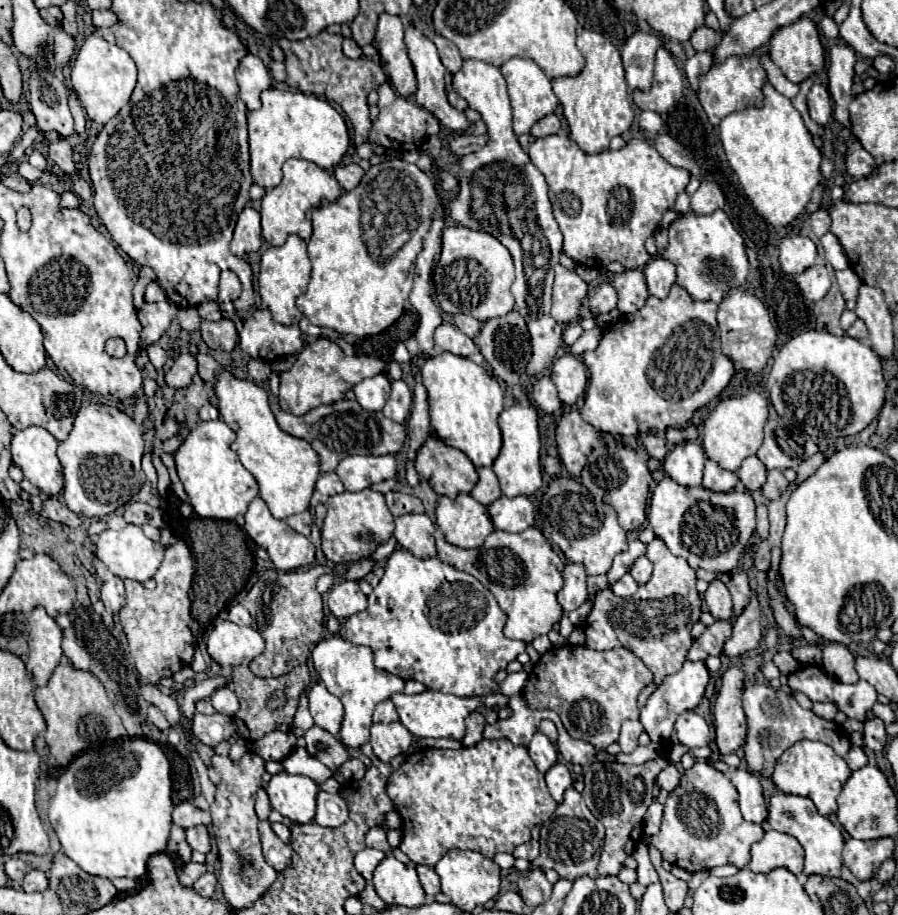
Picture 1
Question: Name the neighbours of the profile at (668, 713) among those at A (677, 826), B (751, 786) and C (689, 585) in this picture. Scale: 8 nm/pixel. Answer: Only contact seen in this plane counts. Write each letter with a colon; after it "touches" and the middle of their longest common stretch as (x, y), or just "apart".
A: apart
B: apart
C: touches (661, 682)

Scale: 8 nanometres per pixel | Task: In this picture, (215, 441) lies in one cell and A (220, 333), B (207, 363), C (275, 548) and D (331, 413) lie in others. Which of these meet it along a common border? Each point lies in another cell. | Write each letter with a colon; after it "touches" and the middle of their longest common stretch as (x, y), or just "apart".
A: apart
B: apart
C: touches (249, 504)
D: apart

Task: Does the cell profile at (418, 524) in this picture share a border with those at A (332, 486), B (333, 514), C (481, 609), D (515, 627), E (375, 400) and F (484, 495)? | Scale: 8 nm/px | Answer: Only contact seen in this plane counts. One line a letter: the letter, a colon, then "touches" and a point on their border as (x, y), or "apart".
A: apart
B: touches (394, 525)
C: touches (416, 555)
D: touches (434, 542)
E: apart
F: apart

